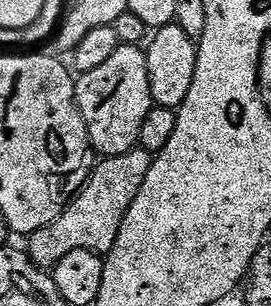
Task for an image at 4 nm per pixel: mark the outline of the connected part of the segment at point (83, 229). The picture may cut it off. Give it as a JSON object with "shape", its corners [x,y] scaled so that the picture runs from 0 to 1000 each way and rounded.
{"shape":[[[509,474],[469,500],[376,516],[369,529],[332,565],[314,614],[273,644],[269,667],[244,690],[236,680],[170,742],[103,771],[100,830],[129,869],[188,879],[218,866],[247,827],[277,827],[277,814],[321,814],[384,840],[424,801],[439,735],[454,735],[454,709],[469,709],[483,657],[498,657],[513,631],[528,578],[542,578],[542,552],[557,552],[565,507]]]}

